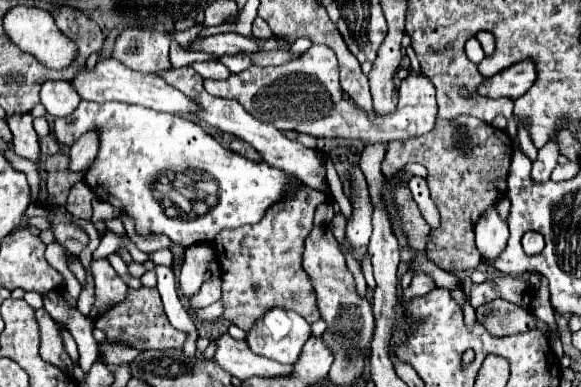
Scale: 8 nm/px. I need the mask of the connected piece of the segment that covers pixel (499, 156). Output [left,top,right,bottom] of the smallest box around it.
[381,117,513,271]

